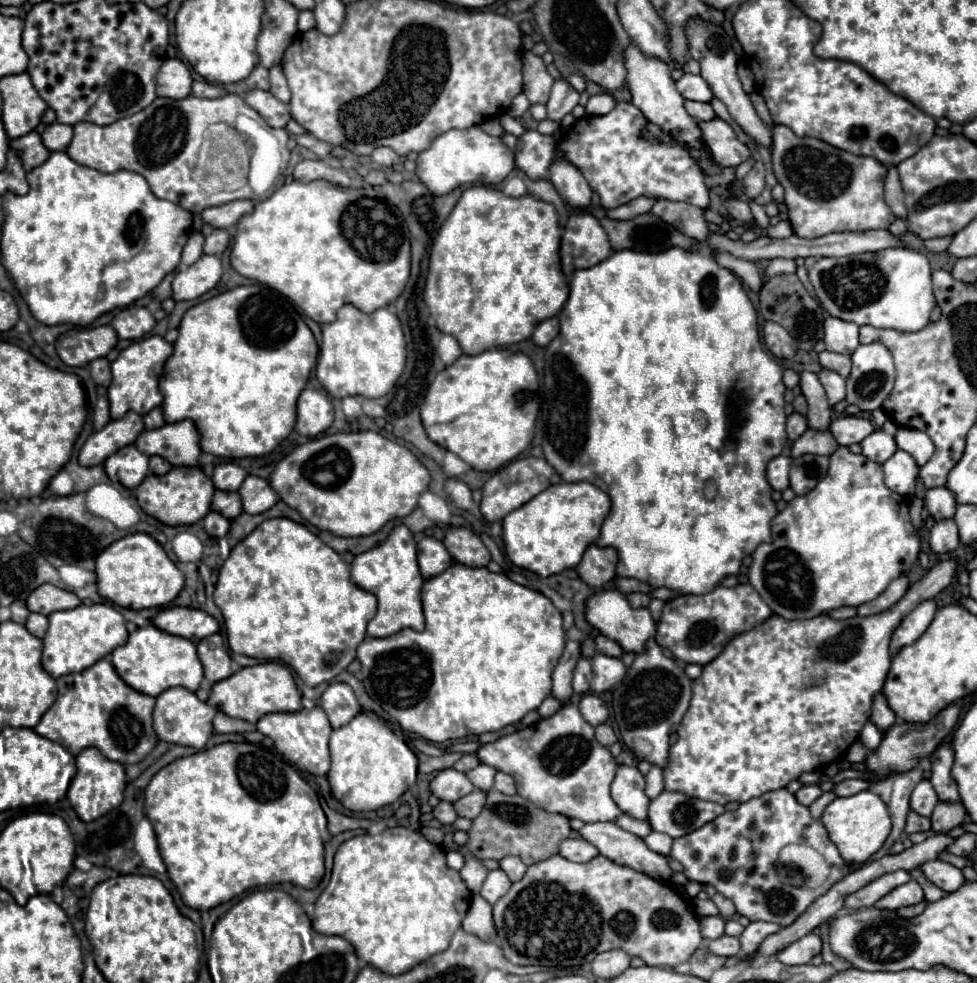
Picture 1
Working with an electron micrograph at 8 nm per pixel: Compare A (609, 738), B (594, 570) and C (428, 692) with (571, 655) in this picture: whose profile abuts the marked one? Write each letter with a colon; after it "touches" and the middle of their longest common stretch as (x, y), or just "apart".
A: apart
B: apart
C: touches (554, 667)

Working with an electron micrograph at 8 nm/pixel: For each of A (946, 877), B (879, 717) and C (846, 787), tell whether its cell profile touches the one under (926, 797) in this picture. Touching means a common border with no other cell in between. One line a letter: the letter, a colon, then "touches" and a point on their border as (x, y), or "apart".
A: apart
B: apart
C: apart

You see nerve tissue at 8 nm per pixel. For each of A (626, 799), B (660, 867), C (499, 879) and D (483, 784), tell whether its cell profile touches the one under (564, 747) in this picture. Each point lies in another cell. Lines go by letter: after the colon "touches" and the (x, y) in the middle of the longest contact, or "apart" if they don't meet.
A: touches (610, 792)
B: touches (599, 821)
C: apart
D: touches (490, 765)

